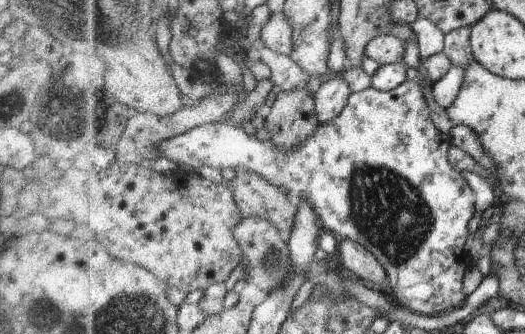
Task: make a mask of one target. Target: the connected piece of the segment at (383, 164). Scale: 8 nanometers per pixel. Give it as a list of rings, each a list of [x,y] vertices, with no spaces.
[[[405,80],[399,87],[392,89],[388,92],[379,91],[372,86],[364,89],[360,92],[352,93],[347,100],[347,105],[343,108],[343,111],[333,119],[333,123],[329,125],[320,125],[317,133],[307,143],[303,143],[301,147],[297,149],[279,149],[275,142],[267,136],[263,139],[263,136],[257,133],[255,135],[249,135],[243,127],[235,127],[227,122],[215,122],[201,127],[193,128],[180,136],[173,137],[167,141],[161,143],[161,155],[167,157],[176,162],[178,165],[191,165],[195,169],[207,165],[208,167],[216,167],[217,169],[229,169],[229,167],[235,171],[239,169],[247,169],[247,171],[253,171],[253,173],[259,173],[264,179],[271,183],[274,188],[284,188],[290,195],[296,199],[307,199],[313,203],[315,211],[319,213],[322,224],[326,231],[332,232],[332,234],[339,240],[351,239],[355,243],[361,243],[365,249],[368,249],[386,271],[386,276],[389,277],[390,291],[393,290],[395,297],[398,299],[398,303],[411,309],[417,314],[423,314],[425,316],[434,316],[443,314],[444,312],[452,311],[455,308],[459,308],[459,305],[463,303],[465,299],[465,293],[463,293],[463,277],[465,271],[470,269],[469,264],[465,261],[465,257],[461,257],[461,251],[457,253],[455,249],[457,247],[463,247],[465,245],[465,239],[469,235],[469,219],[475,215],[475,209],[473,209],[473,203],[475,203],[475,195],[471,191],[471,186],[465,177],[461,175],[461,171],[457,171],[455,167],[451,167],[449,159],[447,159],[447,149],[450,147],[450,142],[443,133],[439,133],[439,129],[433,125],[431,121],[431,115],[429,115],[429,107],[423,99],[423,93],[421,93],[421,87],[417,85],[416,81]]]

